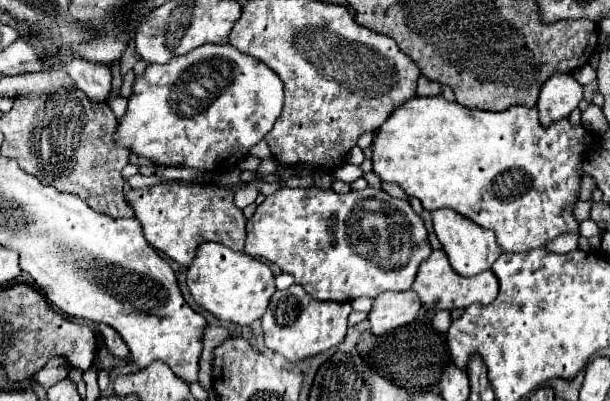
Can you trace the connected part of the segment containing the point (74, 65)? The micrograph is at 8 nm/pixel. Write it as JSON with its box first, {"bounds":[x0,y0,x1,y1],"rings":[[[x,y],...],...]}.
{"bounds":[66,55,110,101],"rings":[[[72,55],[66,63],[68,75],[74,79],[76,87],[82,89],[94,101],[106,101],[110,93],[110,67],[90,63],[78,55]]]}

